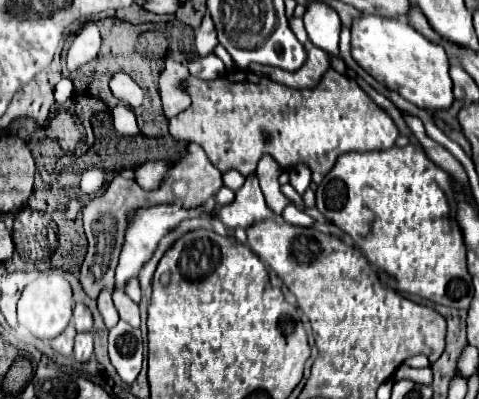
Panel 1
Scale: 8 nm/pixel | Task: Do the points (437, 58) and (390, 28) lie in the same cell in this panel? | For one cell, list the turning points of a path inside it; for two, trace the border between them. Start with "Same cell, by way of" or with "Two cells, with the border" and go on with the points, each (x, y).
Same cell, by way of (415, 41)

